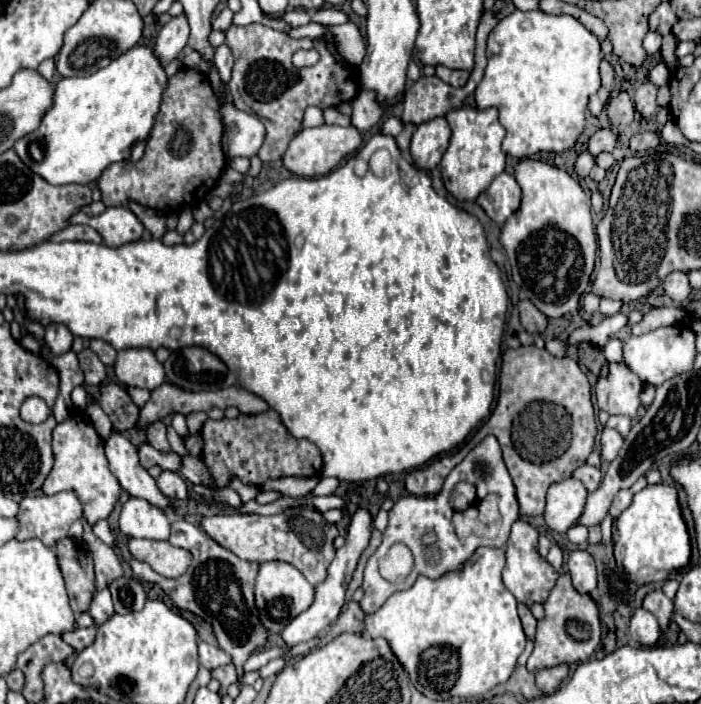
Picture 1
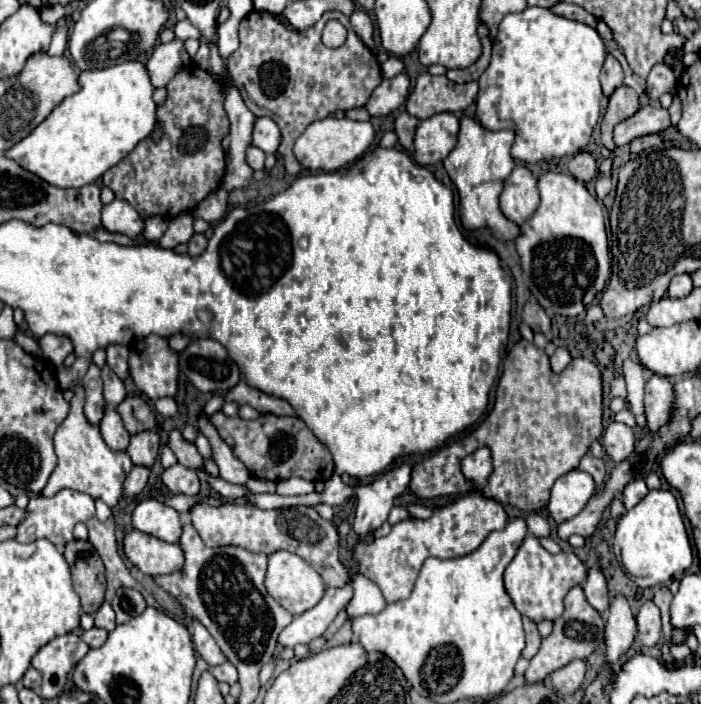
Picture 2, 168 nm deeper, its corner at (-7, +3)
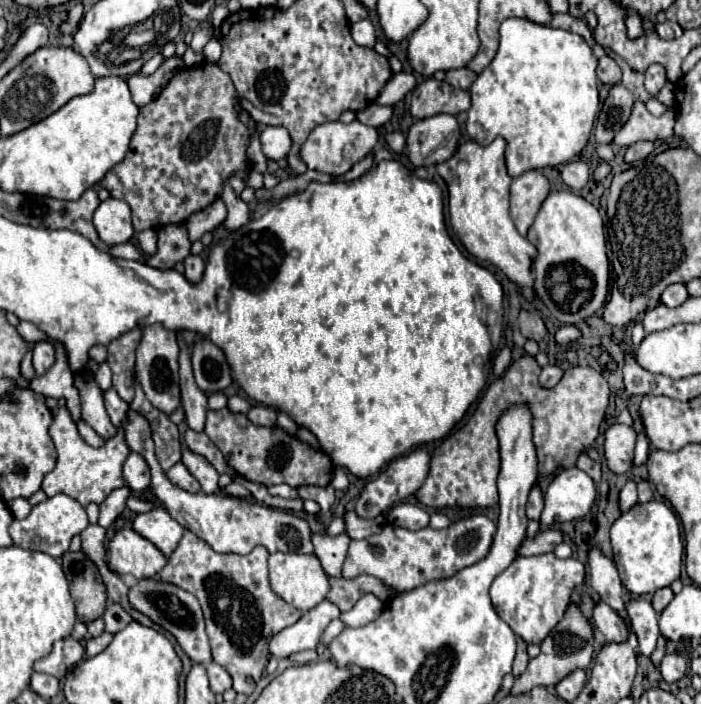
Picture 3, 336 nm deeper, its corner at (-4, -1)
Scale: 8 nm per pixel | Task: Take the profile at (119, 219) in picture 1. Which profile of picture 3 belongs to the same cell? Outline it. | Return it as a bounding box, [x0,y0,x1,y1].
[93,198,135,246]

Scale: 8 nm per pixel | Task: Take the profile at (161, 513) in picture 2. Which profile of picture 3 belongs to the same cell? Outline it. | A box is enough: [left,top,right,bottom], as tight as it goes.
[133,506,183,556]

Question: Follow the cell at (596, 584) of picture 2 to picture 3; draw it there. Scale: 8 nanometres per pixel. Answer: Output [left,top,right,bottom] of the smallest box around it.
[593,600,627,642]

